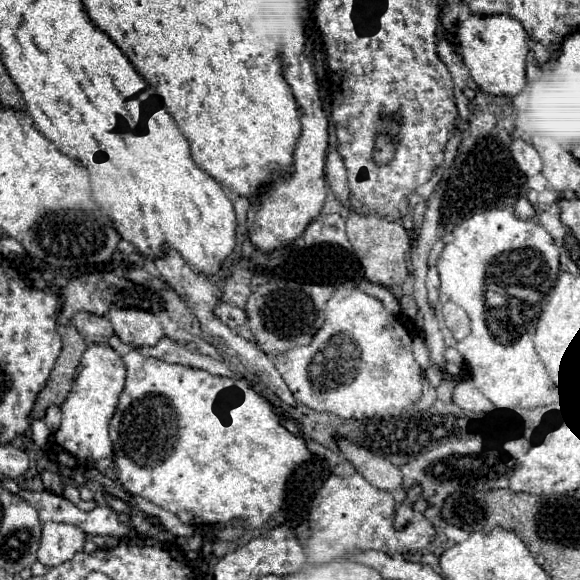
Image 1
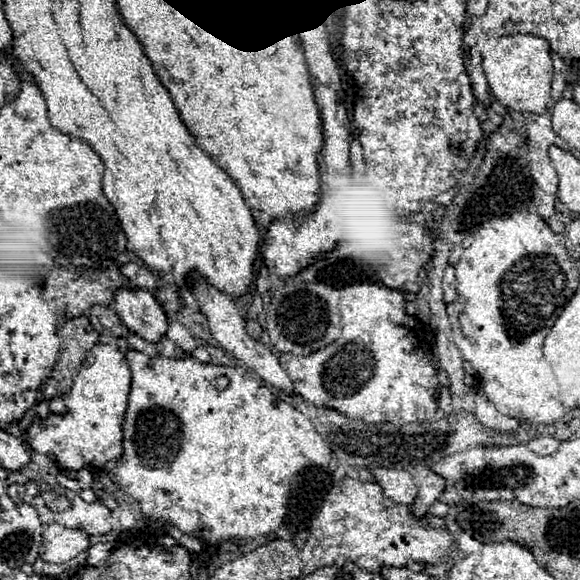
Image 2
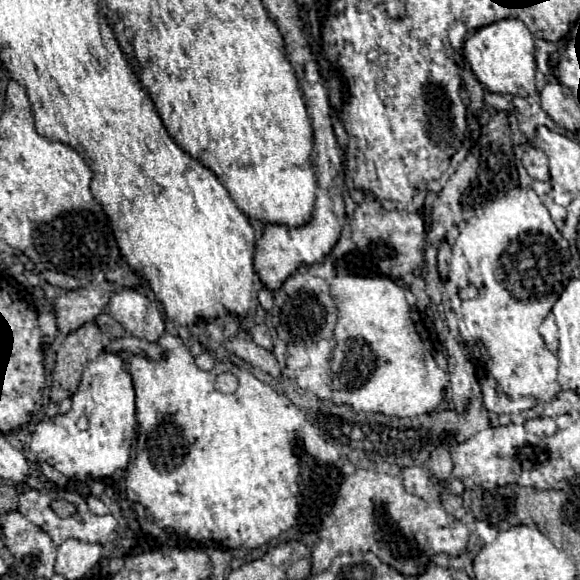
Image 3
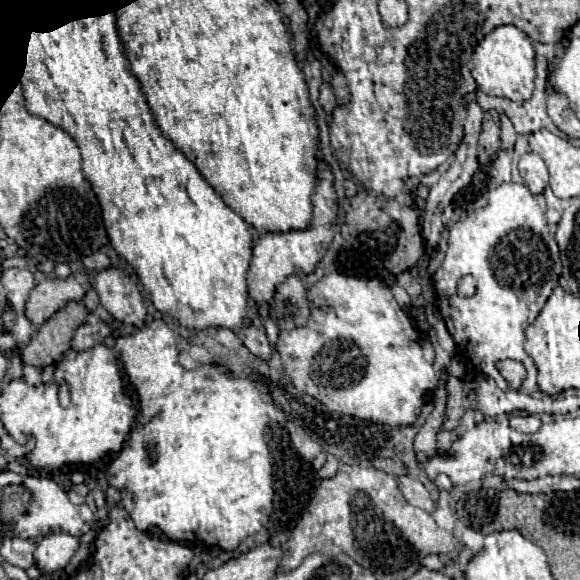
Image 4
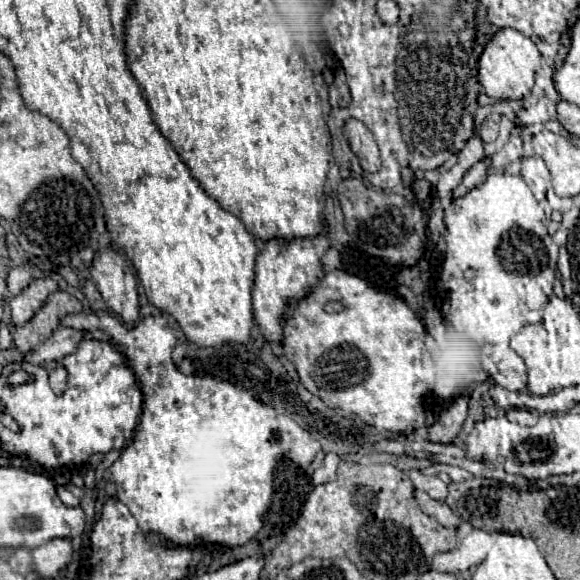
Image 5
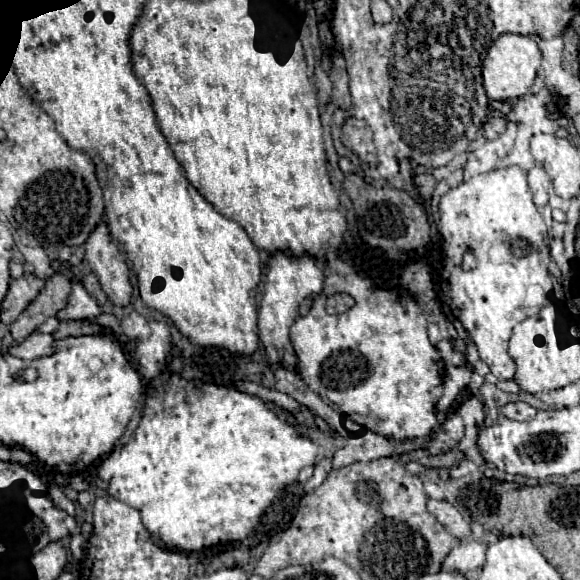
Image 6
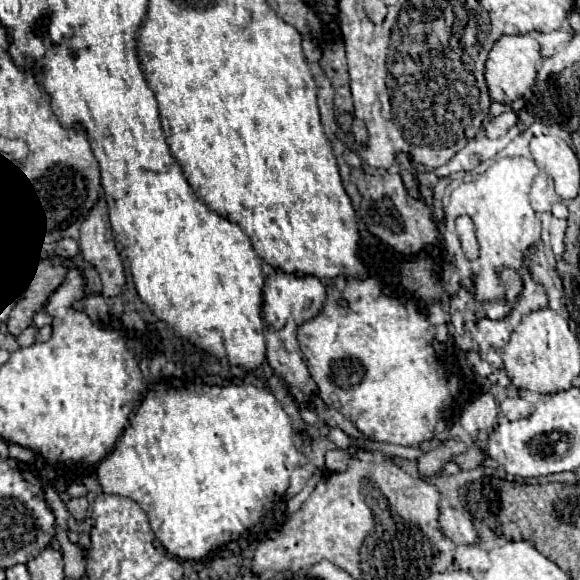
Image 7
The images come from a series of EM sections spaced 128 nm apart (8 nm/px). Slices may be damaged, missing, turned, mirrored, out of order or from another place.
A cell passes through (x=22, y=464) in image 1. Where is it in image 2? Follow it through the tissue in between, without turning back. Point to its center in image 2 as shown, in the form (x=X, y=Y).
(x=11, y=454)

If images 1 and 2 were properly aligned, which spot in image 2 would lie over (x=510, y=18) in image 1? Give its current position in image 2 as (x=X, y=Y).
(x=530, y=32)

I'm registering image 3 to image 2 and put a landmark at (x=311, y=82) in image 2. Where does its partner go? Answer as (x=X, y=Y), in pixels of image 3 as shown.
(x=296, y=79)

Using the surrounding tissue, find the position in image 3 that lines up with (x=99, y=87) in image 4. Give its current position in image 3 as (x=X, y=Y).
(x=104, y=97)

